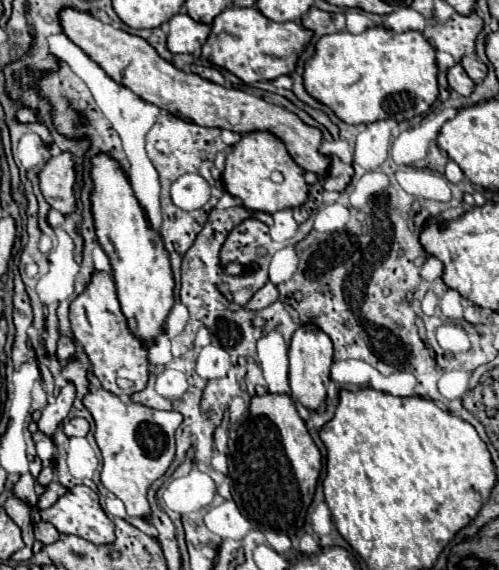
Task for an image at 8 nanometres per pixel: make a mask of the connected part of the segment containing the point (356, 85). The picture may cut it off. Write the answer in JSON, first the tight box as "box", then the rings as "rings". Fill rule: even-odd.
{"box":[305,27,439,123],"rings":[[[371,27],[363,33],[323,35],[315,55],[305,63],[305,89],[325,103],[345,123],[373,123],[381,119],[405,121],[429,111],[439,97],[435,47],[421,31],[395,33],[385,27]]]}

